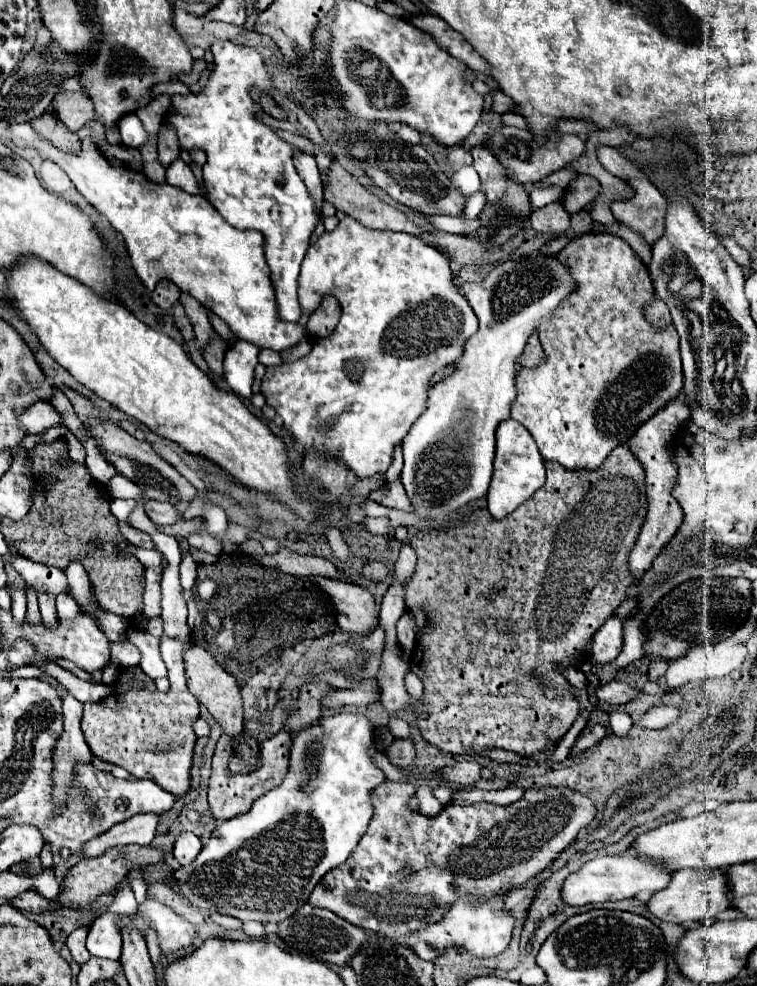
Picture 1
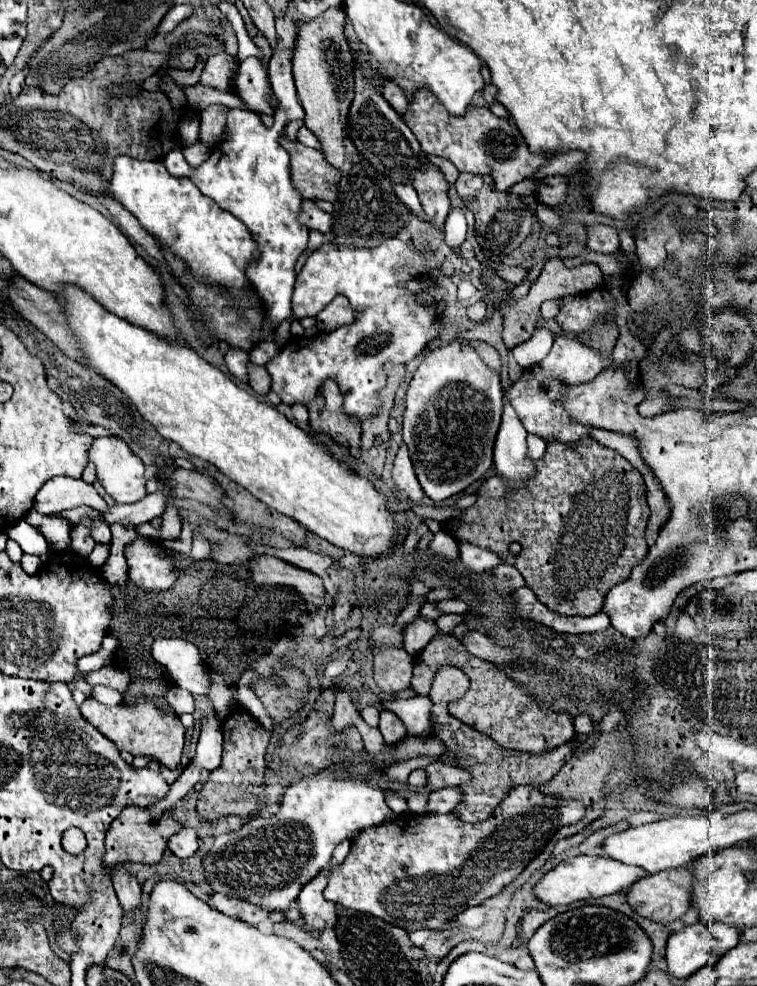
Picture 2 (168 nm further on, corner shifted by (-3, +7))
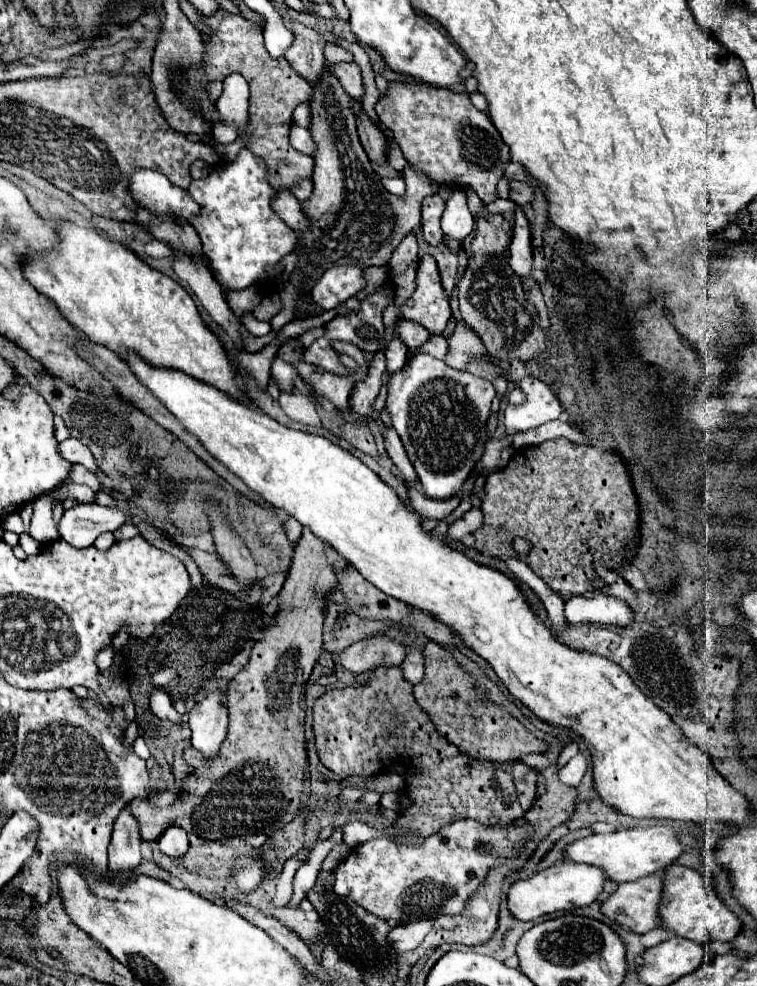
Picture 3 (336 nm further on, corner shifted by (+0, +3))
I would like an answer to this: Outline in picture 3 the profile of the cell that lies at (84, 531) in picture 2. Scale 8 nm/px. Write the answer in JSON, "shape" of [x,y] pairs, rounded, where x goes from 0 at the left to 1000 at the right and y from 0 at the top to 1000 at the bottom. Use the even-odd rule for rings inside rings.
{"shape":[[[102,512],[89,516],[78,528],[78,543],[96,555],[120,555],[131,541],[152,539],[173,526],[155,514],[133,512]]]}

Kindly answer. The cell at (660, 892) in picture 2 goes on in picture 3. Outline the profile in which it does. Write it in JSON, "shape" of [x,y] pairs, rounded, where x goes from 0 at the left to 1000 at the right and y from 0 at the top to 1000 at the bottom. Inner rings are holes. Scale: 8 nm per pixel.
{"shape":[[[855,887],[841,894],[831,894],[815,900],[812,906],[807,906],[797,916],[794,916],[794,926],[804,930],[807,934],[818,936],[826,944],[834,946],[855,946],[865,940],[871,940],[871,912],[873,912],[873,902],[876,902],[876,887]]]}

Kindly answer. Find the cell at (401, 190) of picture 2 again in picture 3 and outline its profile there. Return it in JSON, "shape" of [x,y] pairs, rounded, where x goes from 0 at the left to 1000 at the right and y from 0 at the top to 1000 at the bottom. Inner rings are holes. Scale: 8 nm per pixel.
{"shape":[[[509,180],[509,182],[503,182],[503,186],[519,198],[535,198],[535,186],[530,180]]]}

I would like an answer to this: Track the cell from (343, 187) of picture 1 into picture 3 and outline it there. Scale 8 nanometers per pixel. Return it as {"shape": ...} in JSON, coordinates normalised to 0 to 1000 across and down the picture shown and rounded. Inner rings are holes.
{"shape":[[[287,9],[279,17],[271,17],[271,25],[281,31],[281,35],[268,33],[271,42],[271,58],[263,70],[242,72],[231,76],[229,90],[234,96],[242,96],[242,104],[252,104],[260,109],[263,117],[273,125],[289,125],[289,113],[279,106],[276,100],[276,84],[295,82],[305,74],[316,74],[326,80],[329,86],[329,121],[326,127],[316,131],[316,137],[324,141],[324,149],[353,167],[353,186],[361,192],[384,192],[387,186],[395,182],[411,180],[413,175],[413,161],[390,153],[382,145],[382,131],[384,131],[384,115],[395,104],[411,100],[413,88],[387,72],[379,60],[369,58],[361,60],[350,46],[347,46],[347,27],[318,17],[305,15],[295,9]]]}

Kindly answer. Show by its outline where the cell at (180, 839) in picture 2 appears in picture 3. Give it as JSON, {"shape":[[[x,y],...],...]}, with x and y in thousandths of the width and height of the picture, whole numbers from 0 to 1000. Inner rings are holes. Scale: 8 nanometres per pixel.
{"shape":[[[221,839],[221,843],[215,843],[215,847],[207,851],[213,865],[234,871],[242,869],[250,861],[250,853],[247,853],[247,845],[239,839]]]}

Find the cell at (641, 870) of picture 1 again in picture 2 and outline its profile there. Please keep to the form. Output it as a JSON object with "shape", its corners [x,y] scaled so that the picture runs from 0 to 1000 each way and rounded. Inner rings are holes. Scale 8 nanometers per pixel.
{"shape":[[[766,867],[758,871],[748,871],[740,877],[734,877],[729,883],[724,883],[713,896],[705,900],[705,908],[724,916],[724,918],[753,918],[758,914],[771,914],[779,910],[798,910],[819,904],[830,904],[840,894],[856,889],[845,879],[835,879],[827,875],[819,875],[806,869],[793,869],[793,867]]]}

